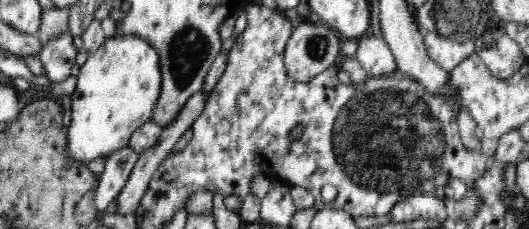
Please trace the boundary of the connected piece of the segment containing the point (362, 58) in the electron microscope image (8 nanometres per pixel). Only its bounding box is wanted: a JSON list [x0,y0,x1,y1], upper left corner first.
[354,35,398,77]

